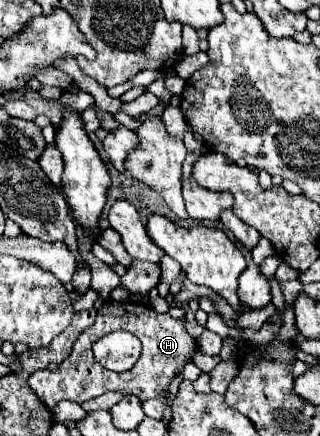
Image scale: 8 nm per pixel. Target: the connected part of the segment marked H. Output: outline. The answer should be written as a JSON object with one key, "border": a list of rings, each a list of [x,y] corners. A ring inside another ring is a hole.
{"border":[[[106,300],[102,304],[102,308],[98,310],[96,324],[78,336],[70,356],[60,364],[60,370],[56,374],[48,374],[48,372],[38,372],[36,370],[28,378],[28,386],[32,386],[36,396],[48,408],[54,408],[54,404],[58,404],[60,400],[74,400],[74,402],[82,404],[84,400],[96,398],[96,396],[100,396],[104,392],[134,394],[144,402],[148,398],[158,398],[160,396],[160,392],[172,382],[172,378],[190,360],[194,350],[198,350],[196,340],[184,330],[184,322],[174,320],[170,314],[158,314],[148,304],[136,304],[132,300],[126,300],[126,302]],[[114,330],[132,332],[142,342],[142,354],[140,354],[138,362],[134,364],[134,368],[128,370],[128,372],[106,370],[104,366],[100,366],[94,360],[92,344],[96,340],[104,338],[106,334],[114,332]]]}

